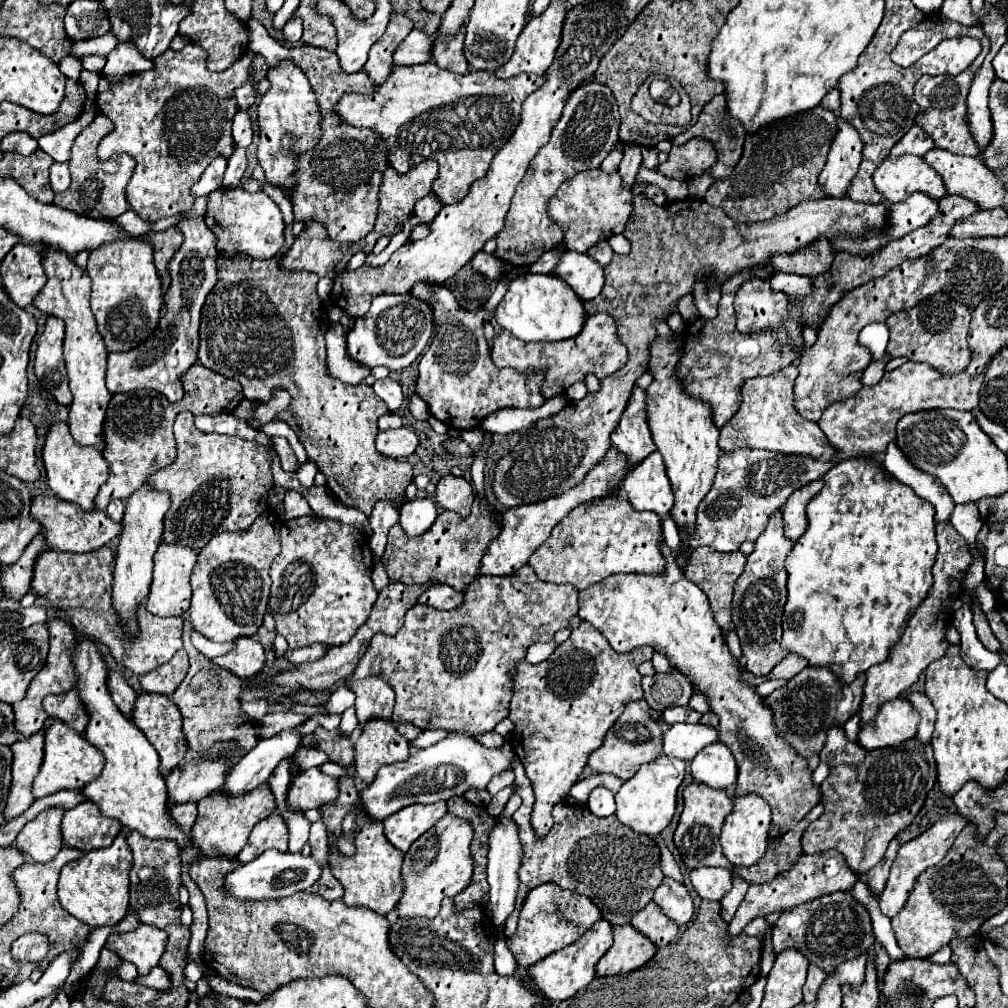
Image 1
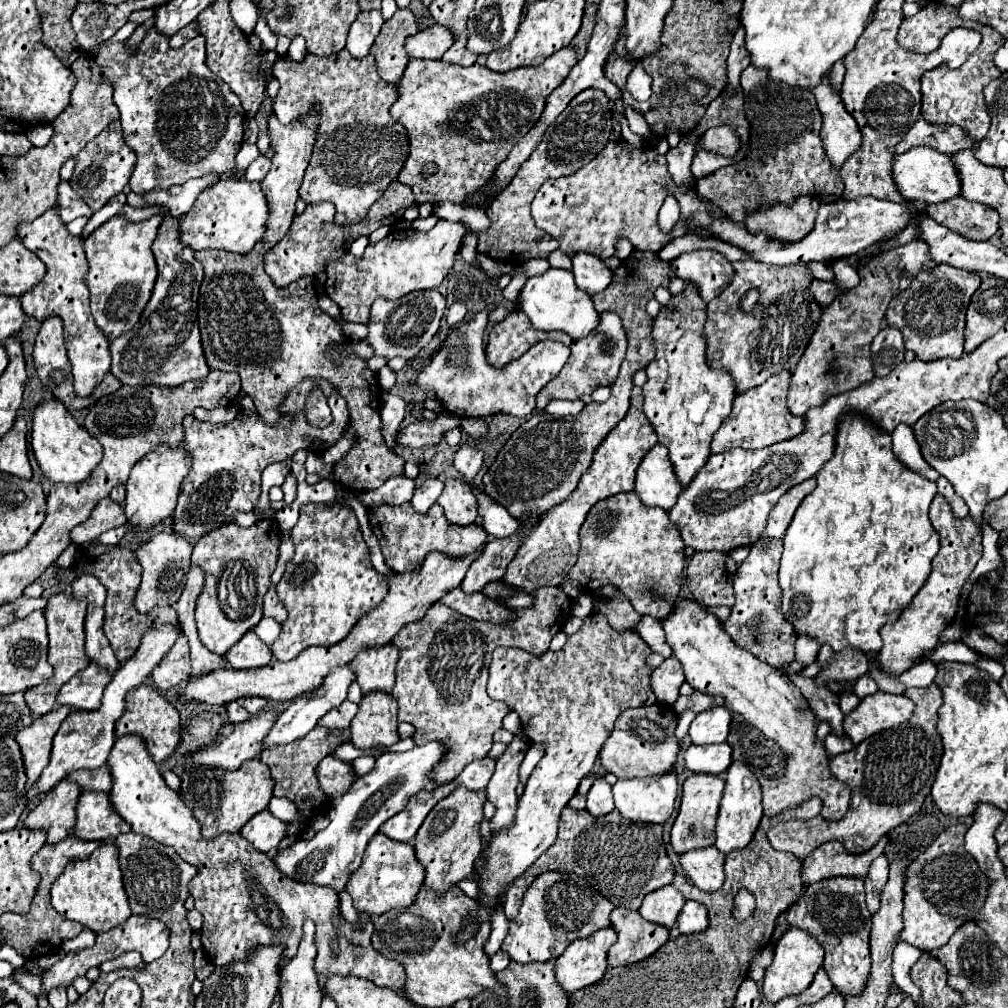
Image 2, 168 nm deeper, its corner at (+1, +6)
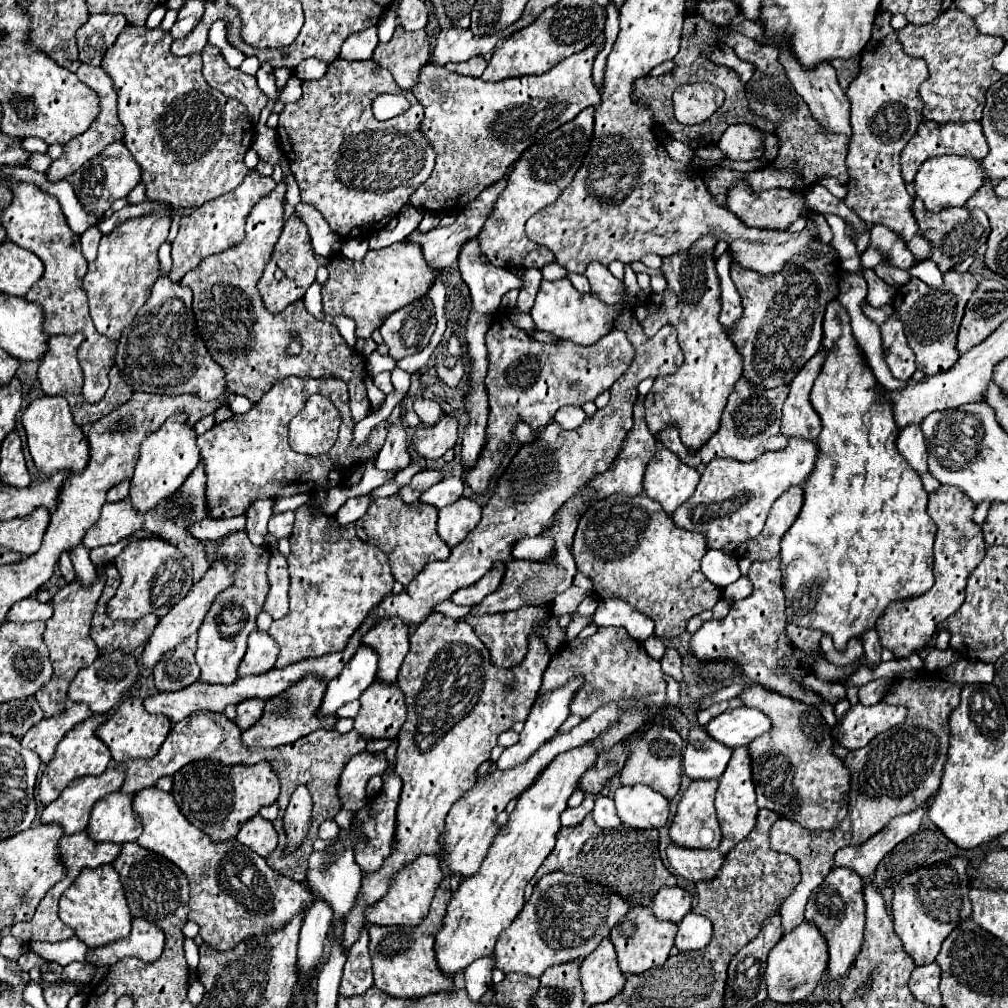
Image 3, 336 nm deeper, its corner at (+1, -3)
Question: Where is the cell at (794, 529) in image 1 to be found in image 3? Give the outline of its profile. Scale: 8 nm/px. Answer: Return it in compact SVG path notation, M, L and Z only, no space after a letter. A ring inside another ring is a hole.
M793 487L785 491L771 507L767 523L763 531L755 537L745 541L745 545L739 545L735 555L747 557L749 561L765 561L775 559L779 555L779 543L783 535L789 531L793 521L797 519L803 505L803 489Z

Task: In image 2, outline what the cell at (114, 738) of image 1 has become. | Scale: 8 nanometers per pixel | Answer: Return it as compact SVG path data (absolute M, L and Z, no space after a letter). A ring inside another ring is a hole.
M123 734L117 738L109 752L107 766L113 778L113 788L109 792L111 804L123 820L131 824L131 830L175 848L185 862L197 868L197 876L189 882L189 894L195 898L195 910L203 914L201 942L215 966L241 962L255 952L257 946L283 946L279 962L279 968L283 970L299 950L305 920L313 920L317 928L317 976L357 976L405 996L405 968L395 960L387 960L371 946L373 920L367 912L359 912L359 924L347 922L333 888L303 884L281 876L273 860L263 852L257 852L241 838L241 834L221 834L215 840L201 838L201 826L193 812L189 812L181 796L165 784L145 740L139 734ZM335 938L339 938L337 950L333 950Z

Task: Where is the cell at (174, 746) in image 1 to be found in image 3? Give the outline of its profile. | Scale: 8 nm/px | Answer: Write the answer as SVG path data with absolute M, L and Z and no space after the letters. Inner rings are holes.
M127 697L117 711L97 727L97 737L109 747L115 763L127 763L131 759L149 759L161 747L167 733L171 729L171 721L165 715L151 715L145 711L143 701L137 697Z

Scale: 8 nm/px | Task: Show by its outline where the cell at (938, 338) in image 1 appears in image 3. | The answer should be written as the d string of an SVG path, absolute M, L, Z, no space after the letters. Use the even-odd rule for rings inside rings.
M949 271L943 275L943 287L935 289L925 285L921 279L911 277L911 281L897 289L895 297L895 311L899 313L907 341L917 357L917 369L925 375L937 375L955 365L959 359L959 353L955 349L957 343L957 331L959 321L963 317L963 309L967 299L973 295L973 289L977 287L977 279L971 273L957 273Z

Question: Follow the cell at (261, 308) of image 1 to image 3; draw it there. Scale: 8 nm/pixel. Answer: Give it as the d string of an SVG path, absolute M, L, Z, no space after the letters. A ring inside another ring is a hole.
M285 183L277 185L273 193L269 193L267 197L263 197L253 211L247 217L247 225L245 225L245 237L243 241L239 241L237 245L213 255L213 257L205 257L205 261L201 261L201 265L197 265L197 269L191 269L183 279L181 285L189 287L193 291L193 313L197 317L197 329L209 349L209 355L213 357L213 361L217 361L219 365L223 365L225 373L227 373L227 387L229 393L235 395L245 395L251 403L257 403L279 379L285 379L289 375L295 377L325 377L325 375L337 375L343 381L347 381L349 385L349 397L351 397L351 417L355 421L361 421L363 417L369 415L369 399L367 399L367 391L363 385L363 369L365 369L365 359L351 351L347 347L347 343L343 341L343 337L339 335L339 331L327 323L327 321L319 321L315 319L305 307L303 301L295 301L293 305L289 305L283 313L269 313L259 297L257 291L257 281L262 276L263 271L271 259L275 248L275 243L281 235L283 229L283 199L285 199ZM299 337L303 351L297 357L289 357L285 355L285 347L289 343L289 339Z

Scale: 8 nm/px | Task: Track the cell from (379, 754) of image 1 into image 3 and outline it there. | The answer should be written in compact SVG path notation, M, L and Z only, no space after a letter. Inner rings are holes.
M397 681L371 683L359 701L361 709L355 717L355 731L367 739L395 739L407 717L405 697Z

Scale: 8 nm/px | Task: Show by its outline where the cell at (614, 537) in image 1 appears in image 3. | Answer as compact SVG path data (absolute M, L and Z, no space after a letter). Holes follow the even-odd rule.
M613 493L601 501L595 501L579 521L573 539L573 555L577 561L577 569L585 573L593 581L593 595L601 597L621 597L629 601L637 611L651 617L655 621L655 635L673 639L685 631L687 621L693 615L699 615L707 609L713 609L715 603L723 597L723 591L709 583L699 569L701 557L707 553L707 537L703 533L693 533L681 529L673 523L673 519L663 511L663 507L645 497L645 493L629 497L623 493Z

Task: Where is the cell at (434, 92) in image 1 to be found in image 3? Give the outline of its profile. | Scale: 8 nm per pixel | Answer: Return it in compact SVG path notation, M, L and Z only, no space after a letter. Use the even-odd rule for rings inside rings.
M589 45L587 49L557 63L545 75L513 77L513 79L505 79L499 83L485 83L483 79L461 77L457 73L447 71L445 67L427 63L421 69L419 83L411 91L425 109L425 119L423 119L421 127L423 127L425 137L429 137L431 145L435 147L437 163L435 163L433 175L411 197L411 205L425 209L425 211L443 213L443 215L457 213L461 207L465 207L469 201L473 201L485 187L497 183L507 173L509 165L515 163L517 157L531 143L535 143L549 131L569 123L585 107L599 105L601 97L593 83L593 61L595 61L597 53L599 53L599 47Z

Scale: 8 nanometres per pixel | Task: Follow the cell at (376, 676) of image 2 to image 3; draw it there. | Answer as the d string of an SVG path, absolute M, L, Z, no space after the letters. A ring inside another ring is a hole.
M385 617L371 625L363 643L379 653L379 681L395 681L401 661L409 651L409 627L399 617Z

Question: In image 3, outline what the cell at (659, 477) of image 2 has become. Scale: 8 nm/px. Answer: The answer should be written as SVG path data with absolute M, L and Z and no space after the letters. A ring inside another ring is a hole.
M663 447L649 461L643 487L649 497L665 507L665 513L673 515L673 511L695 493L699 479L701 473L697 469L681 465L677 455Z

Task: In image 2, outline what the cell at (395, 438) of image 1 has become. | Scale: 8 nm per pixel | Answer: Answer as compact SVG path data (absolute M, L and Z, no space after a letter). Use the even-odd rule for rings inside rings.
M443 412L443 420L413 422L411 426L401 428L395 436L395 442L397 446L405 446L405 448L423 448L427 444L437 444L441 440L441 434L445 434L447 430L459 424L461 424L461 418L449 416L447 412Z

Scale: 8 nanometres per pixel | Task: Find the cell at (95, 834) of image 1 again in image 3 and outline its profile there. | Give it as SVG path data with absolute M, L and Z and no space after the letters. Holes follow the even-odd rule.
M115 791L99 799L91 811L87 831L93 841L137 841L141 835L141 819L133 809L133 795Z

